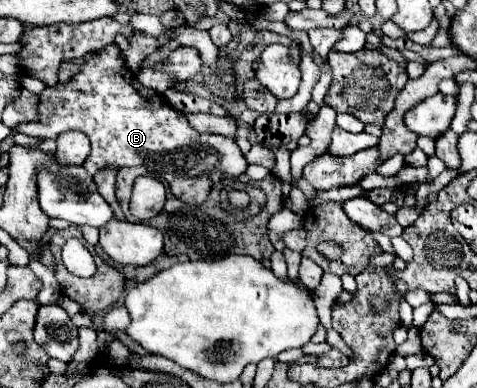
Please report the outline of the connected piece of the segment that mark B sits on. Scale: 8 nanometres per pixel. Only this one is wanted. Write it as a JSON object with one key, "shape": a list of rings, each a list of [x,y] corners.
{"shape":[[[109,45],[107,49],[91,55],[85,63],[79,65],[79,73],[71,81],[47,87],[41,93],[39,113],[39,123],[22,123],[17,127],[17,132],[32,137],[56,139],[60,133],[77,129],[91,139],[91,153],[83,163],[89,175],[95,175],[99,169],[105,169],[109,165],[115,165],[117,169],[143,165],[163,177],[171,185],[173,195],[189,205],[201,205],[215,183],[219,183],[223,177],[239,177],[247,169],[247,161],[235,139],[197,133],[189,125],[187,117],[171,107],[163,95],[147,89],[145,85],[141,85],[141,81],[137,81],[137,77],[127,69],[125,61],[121,59],[121,51],[117,45]]]}

